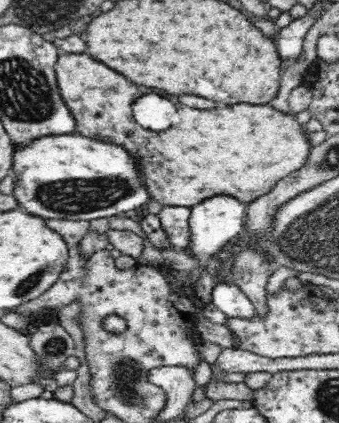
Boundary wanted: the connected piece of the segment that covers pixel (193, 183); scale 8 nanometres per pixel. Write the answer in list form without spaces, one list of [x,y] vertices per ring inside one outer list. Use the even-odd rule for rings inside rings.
[[[83,53],[61,54],[54,67],[59,93],[63,98],[65,107],[73,116],[75,134],[89,137],[89,139],[101,140],[103,143],[115,143],[122,147],[129,155],[132,155],[136,163],[136,171],[141,175],[141,183],[144,183],[145,191],[151,201],[157,201],[163,207],[193,208],[198,203],[211,199],[215,195],[228,195],[235,197],[241,203],[251,203],[262,195],[269,193],[277,181],[286,175],[299,169],[307,159],[311,149],[306,138],[307,130],[297,123],[294,115],[285,115],[270,105],[263,107],[239,103],[225,109],[189,109],[187,111],[187,125],[177,125],[176,131],[149,131],[143,129],[136,122],[131,105],[135,99],[143,97],[145,93],[154,92],[167,98],[180,110],[184,104],[178,97],[168,95],[160,89],[149,90],[146,87],[137,87],[129,83],[123,75],[111,71],[103,63],[93,61],[89,55]]]

